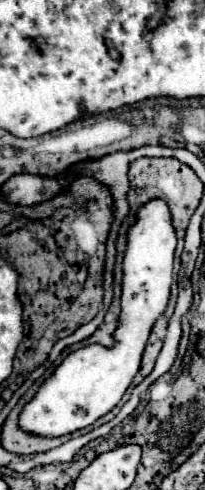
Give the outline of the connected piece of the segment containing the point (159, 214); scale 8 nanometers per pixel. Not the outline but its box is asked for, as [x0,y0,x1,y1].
[19,198,177,438]

